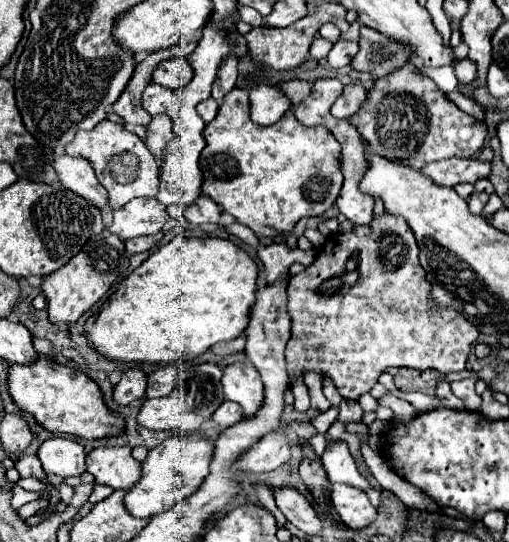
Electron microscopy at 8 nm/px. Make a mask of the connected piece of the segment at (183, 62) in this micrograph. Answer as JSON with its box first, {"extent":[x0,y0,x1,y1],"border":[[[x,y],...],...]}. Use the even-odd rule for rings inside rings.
{"extent":[153,57,193,91],"border":[[[169,57],[161,61],[153,71],[153,81],[173,91],[183,89],[191,79],[193,79],[193,69],[189,61],[183,57]]]}

